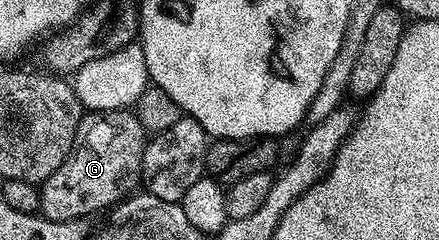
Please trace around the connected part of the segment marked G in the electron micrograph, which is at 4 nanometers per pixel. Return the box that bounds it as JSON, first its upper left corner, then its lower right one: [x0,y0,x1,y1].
[40,111,147,220]

